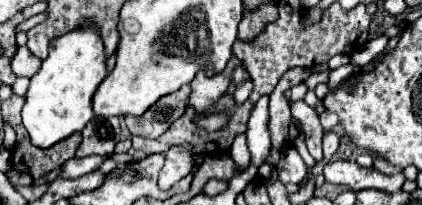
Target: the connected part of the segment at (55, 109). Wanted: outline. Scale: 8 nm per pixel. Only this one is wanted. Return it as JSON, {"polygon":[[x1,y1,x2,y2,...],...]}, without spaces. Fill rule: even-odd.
{"polygon":[[92,24,58,36,50,42,50,56,42,62,40,70,30,78,26,102,22,106,22,124,30,134,34,146,46,150,60,140,82,132,92,120,92,96,100,82,106,78,106,54,100,34]]}

